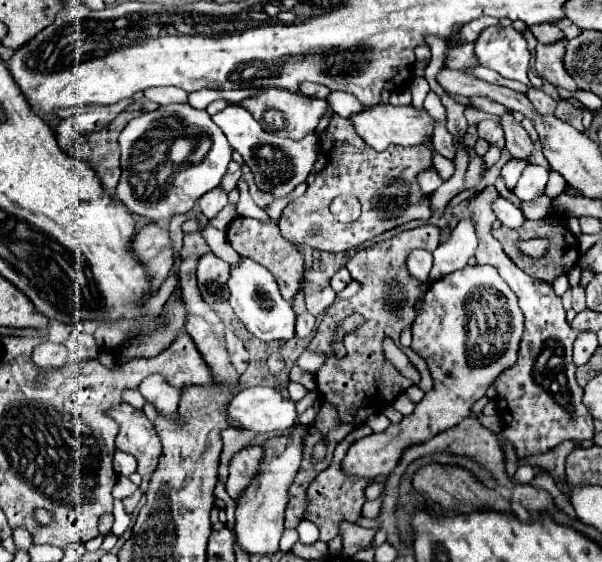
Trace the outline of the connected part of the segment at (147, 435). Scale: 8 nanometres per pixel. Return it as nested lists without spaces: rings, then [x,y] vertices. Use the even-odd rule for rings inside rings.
[[[120,402],[118,406],[106,410],[106,414],[120,426],[120,432],[116,436],[116,448],[132,454],[138,460],[136,472],[140,476],[152,474],[162,454],[162,444],[144,410],[136,410],[134,406]]]

